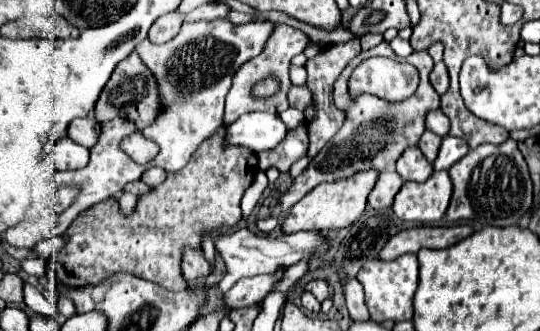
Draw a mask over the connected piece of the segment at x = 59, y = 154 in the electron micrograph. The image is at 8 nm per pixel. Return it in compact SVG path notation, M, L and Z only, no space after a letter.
M63 137L63 139L59 139L55 143L51 157L53 157L53 163L55 163L57 171L81 169L89 161L89 149L79 145L79 143L75 143L69 137Z

